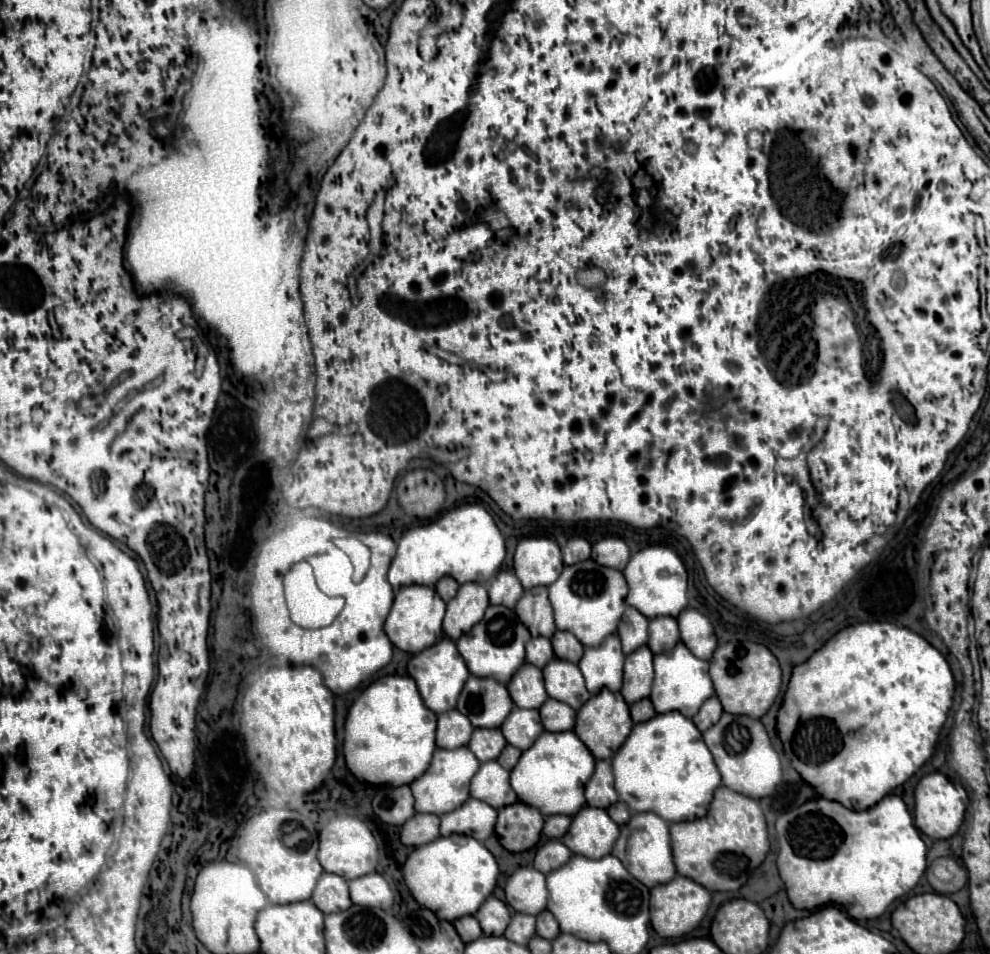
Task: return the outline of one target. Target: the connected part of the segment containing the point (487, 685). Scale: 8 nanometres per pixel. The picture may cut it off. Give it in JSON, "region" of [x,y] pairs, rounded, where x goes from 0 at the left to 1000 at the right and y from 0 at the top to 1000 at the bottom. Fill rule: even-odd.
{"region":[[[475,708],[463,731],[463,745],[471,749],[479,762],[505,762],[513,752],[513,747],[517,745],[517,741],[519,737],[515,735],[511,718],[507,718],[505,714],[499,714],[497,710],[487,712],[487,710]]]}

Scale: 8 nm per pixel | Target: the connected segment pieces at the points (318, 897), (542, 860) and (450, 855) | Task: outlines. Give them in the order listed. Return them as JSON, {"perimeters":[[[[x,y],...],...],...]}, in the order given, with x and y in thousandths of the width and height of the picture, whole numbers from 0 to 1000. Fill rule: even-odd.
{"perimeters":[[[[325,915],[315,936],[315,947],[329,959],[349,955],[356,949],[352,938],[352,923],[335,915]]],[[[554,882],[549,884],[543,892],[541,892],[541,898],[539,898],[539,909],[545,913],[545,915],[556,915],[560,911],[564,911],[566,907],[570,907],[574,900],[576,900],[578,892],[566,884],[566,882]]],[[[455,875],[420,888],[412,896],[406,915],[410,930],[424,949],[438,955],[442,963],[459,965],[463,961],[479,959],[491,944],[503,921],[503,905],[499,896],[479,877]]]]}

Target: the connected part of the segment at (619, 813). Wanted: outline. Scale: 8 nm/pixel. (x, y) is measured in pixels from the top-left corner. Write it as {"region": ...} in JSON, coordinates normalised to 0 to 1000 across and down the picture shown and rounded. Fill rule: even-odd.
{"region":[[[628,840],[620,842],[620,844],[614,848],[614,854],[616,854],[624,865],[630,865],[630,863],[636,858],[636,850],[634,850],[632,842],[628,842]]]}

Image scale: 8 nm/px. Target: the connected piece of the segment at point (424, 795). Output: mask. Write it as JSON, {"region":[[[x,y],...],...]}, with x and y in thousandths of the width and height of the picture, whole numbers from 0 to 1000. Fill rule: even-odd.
{"region":[[[463,783],[459,787],[440,785],[430,810],[414,823],[418,838],[420,838],[420,844],[418,844],[420,850],[448,854],[448,852],[455,852],[461,846],[465,846],[475,835],[473,823],[475,823],[475,817],[479,814],[479,810],[483,808],[483,804],[485,804],[485,798],[479,794],[479,789],[475,789],[473,783]]]}

